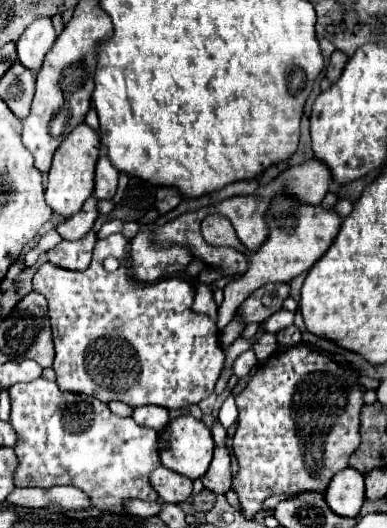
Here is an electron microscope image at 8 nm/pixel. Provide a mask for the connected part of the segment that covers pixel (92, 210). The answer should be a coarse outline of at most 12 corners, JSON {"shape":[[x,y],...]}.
{"shape":[[90,197],[76,215],[56,231],[74,241],[86,235],[98,217],[98,201]]}

